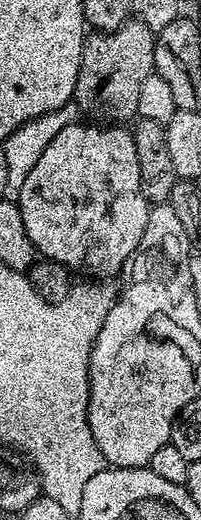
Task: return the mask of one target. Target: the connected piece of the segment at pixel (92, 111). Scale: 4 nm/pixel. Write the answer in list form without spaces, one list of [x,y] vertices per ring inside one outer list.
[[[131,19],[124,22],[121,27],[114,33],[100,33],[97,31],[91,32],[89,36],[83,40],[82,43],[82,62],[80,63],[80,75],[76,79],[76,87],[74,88],[74,95],[72,98],[73,104],[78,106],[79,114],[85,115],[86,113],[91,122],[94,123],[126,123],[137,114],[138,104],[140,103],[140,87],[144,83],[144,79],[148,79],[148,75],[154,72],[154,38],[155,33],[151,31],[144,22],[137,19]]]

